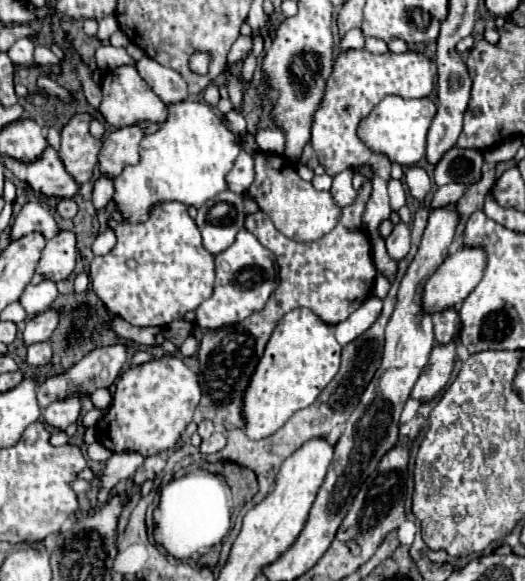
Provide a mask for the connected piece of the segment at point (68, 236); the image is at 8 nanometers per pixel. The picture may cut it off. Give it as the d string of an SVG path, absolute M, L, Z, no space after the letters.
M61 231L47 241L42 258L38 262L38 272L52 282L66 280L76 264L76 244L76 237L71 231Z

